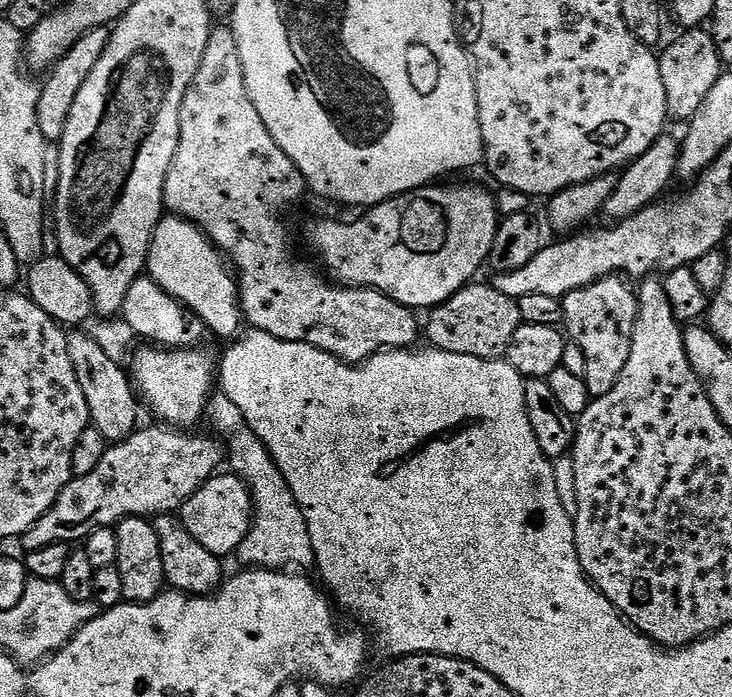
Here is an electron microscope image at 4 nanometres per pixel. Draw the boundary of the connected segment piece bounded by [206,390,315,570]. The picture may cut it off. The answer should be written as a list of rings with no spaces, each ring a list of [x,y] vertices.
[[[215,391],[208,402],[207,411],[208,423],[218,432],[217,435],[222,436],[226,449],[226,462],[229,471],[233,475],[240,477],[247,485],[248,491],[252,496],[253,516],[250,531],[247,532],[246,538],[239,545],[236,551],[236,558],[243,563],[243,567],[255,568],[270,568],[273,570],[280,570],[289,567],[315,565],[315,556],[313,554],[313,544],[310,542],[309,527],[306,526],[306,518],[302,515],[301,507],[298,506],[297,499],[294,498],[293,491],[290,486],[286,485],[285,478],[282,477],[282,472],[278,470],[277,464],[270,458],[269,451],[261,439],[258,438],[252,430],[250,430],[249,423],[242,415],[242,410],[226,396],[222,391]]]

